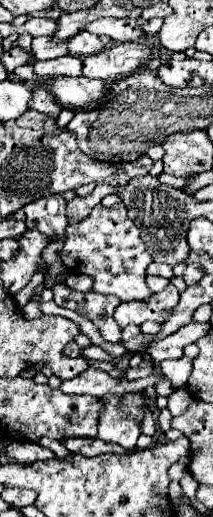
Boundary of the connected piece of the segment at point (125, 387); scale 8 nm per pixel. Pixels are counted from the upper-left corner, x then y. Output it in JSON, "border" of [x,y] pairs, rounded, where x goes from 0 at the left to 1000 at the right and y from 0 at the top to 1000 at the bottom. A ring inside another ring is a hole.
{"border":[[[418,710],[408,718],[390,718],[380,725],[296,737],[286,741],[286,756],[296,760],[380,760],[380,764],[446,764],[446,768],[484,768],[493,760],[549,760],[549,764],[587,764],[587,760],[634,760],[634,756],[671,756],[700,745],[728,745],[746,737],[746,725],[700,725],[681,733],[653,737],[559,737],[512,729],[502,721]]]}

